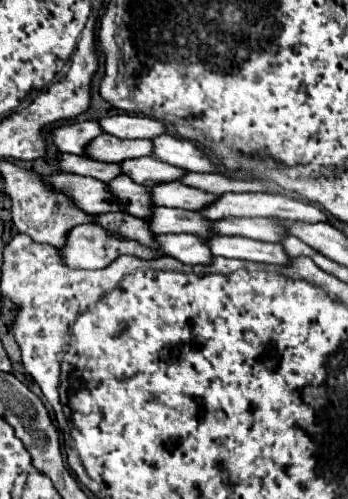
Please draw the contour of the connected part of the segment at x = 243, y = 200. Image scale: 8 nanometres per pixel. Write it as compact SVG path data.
M222 194L218 202L210 204L210 208L200 210L210 220L224 220L232 216L266 216L266 218L280 218L292 222L328 222L324 210L314 204L296 200L286 194Z

